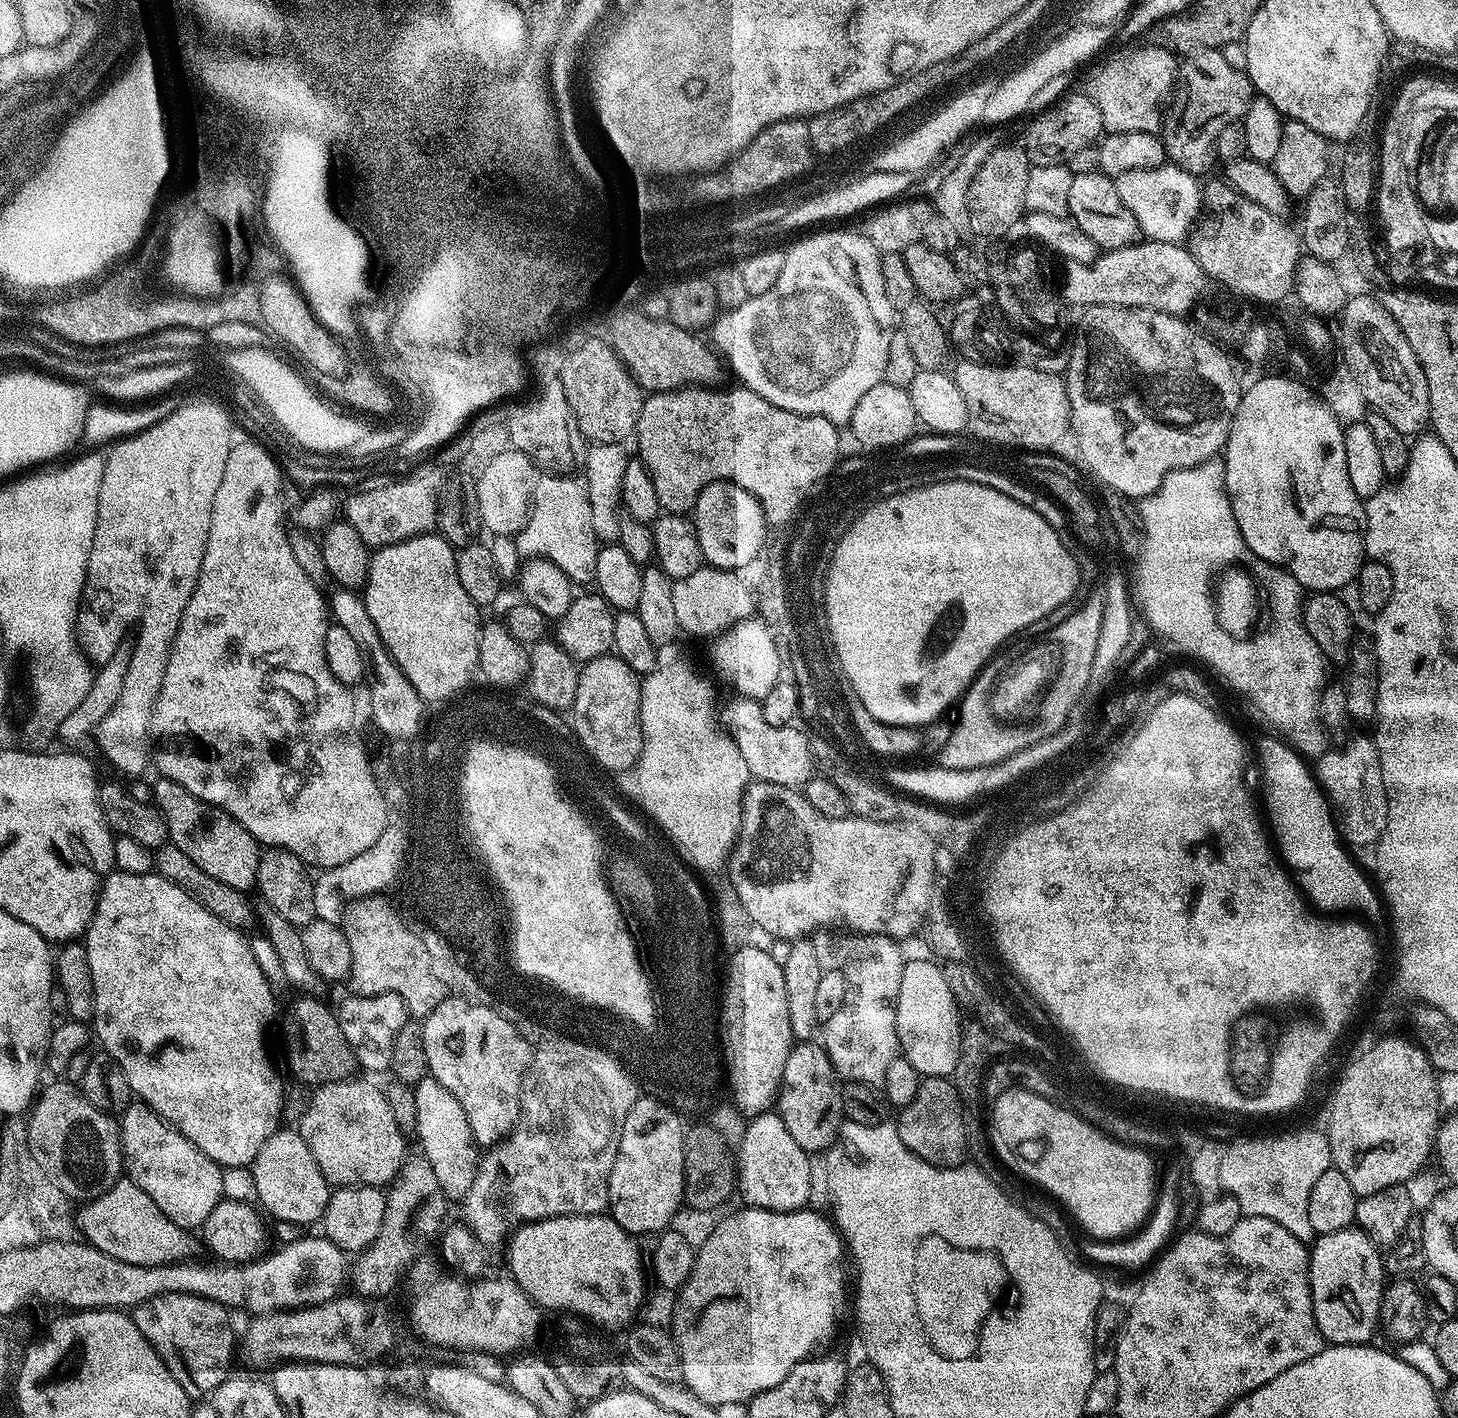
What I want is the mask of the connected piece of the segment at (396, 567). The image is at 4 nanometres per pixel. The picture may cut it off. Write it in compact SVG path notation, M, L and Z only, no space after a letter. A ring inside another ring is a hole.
M429 534L415 536L372 552L368 571L368 583L362 589L364 605L370 610L370 622L380 635L384 649L392 656L392 661L410 678L414 690L423 696L448 695L455 689L463 693L478 668L478 638L482 627L481 609L462 590L456 573L457 549L453 548L443 536Z

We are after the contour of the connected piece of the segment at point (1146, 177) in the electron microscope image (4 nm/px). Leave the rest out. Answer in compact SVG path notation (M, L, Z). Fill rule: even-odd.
M1173 164L1155 170L1130 170L1115 178L1115 188L1122 202L1139 223L1141 233L1150 240L1183 241L1199 219L1202 210L1202 188L1197 177Z

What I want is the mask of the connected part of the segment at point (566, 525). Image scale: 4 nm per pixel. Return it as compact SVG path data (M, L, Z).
M544 474L537 479L528 524L514 539L521 557L541 557L558 566L577 585L596 575L598 541L591 521L590 498L583 479L572 474Z

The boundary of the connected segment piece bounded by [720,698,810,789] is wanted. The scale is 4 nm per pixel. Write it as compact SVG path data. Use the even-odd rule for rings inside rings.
M741 698L734 699L722 712L721 723L738 746L742 760L746 762L753 779L768 781L774 785L799 789L805 787L804 778L810 772L810 756L806 742L794 730L770 730L765 725L762 713L754 704Z

